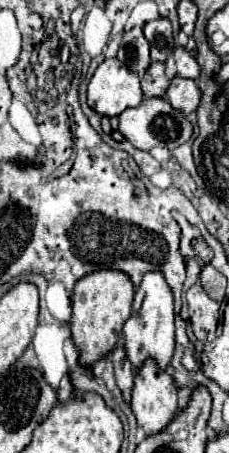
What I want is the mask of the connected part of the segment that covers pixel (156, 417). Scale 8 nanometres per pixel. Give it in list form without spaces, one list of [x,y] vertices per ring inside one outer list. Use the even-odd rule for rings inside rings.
[[[146,360],[144,368],[134,376],[132,410],[138,426],[146,436],[162,432],[178,414],[178,388],[166,370],[160,370],[154,360]]]

